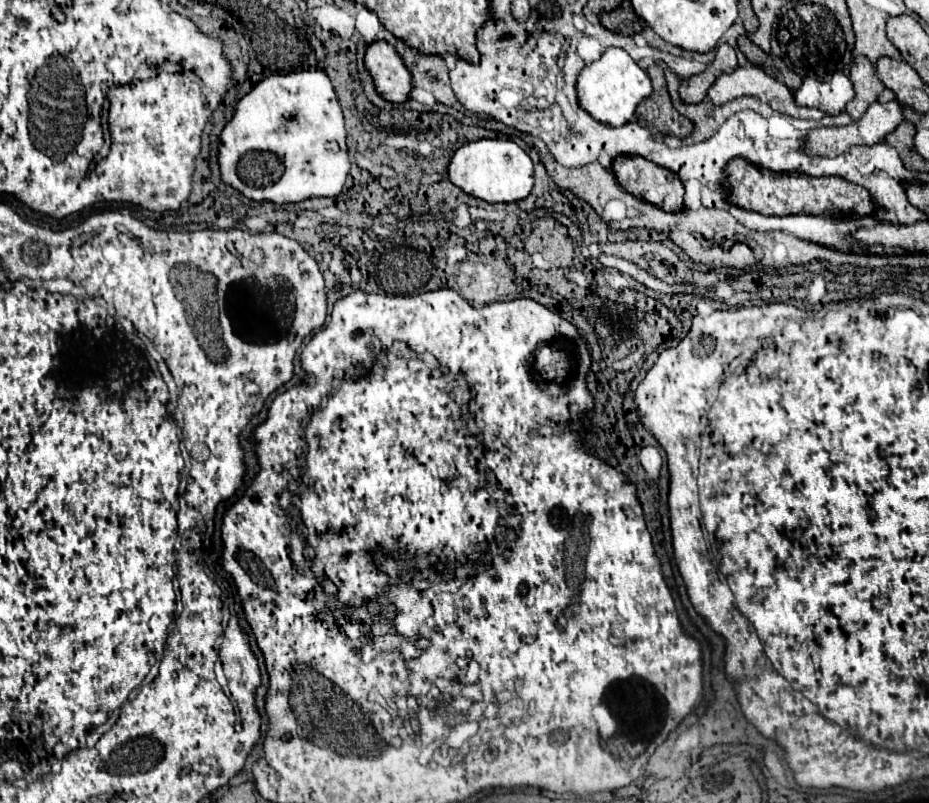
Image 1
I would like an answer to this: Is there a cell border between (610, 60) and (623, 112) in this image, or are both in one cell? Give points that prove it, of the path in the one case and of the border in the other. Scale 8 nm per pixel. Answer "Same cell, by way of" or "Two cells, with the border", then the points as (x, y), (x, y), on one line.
Same cell, by way of (618, 86)

